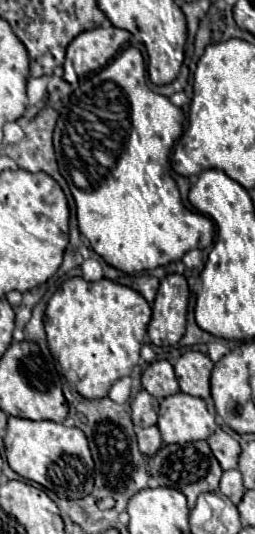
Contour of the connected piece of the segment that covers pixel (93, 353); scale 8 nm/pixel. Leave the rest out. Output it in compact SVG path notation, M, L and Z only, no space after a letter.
M83 278L67 280L49 300L49 316L45 312L45 332L51 356L61 364L63 374L69 378L71 386L83 398L105 398L111 384L123 376L129 376L133 366L139 360L139 348L147 332L147 324L151 320L151 308L147 300L117 282L107 278L97 282L87 282Z

